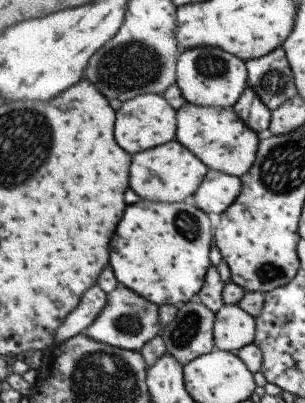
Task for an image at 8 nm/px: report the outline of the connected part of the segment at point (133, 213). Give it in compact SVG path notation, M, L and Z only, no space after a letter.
M187 198L187 200L178 203L164 203L161 201L150 201L143 199L141 202L128 205L124 218L121 219L121 222L117 227L116 235L111 238L112 254L110 264L113 267L120 284L133 289L135 293L140 294L147 300L153 301L155 304L158 304L158 306L184 305L185 303L189 303L190 300L193 300L193 296L197 296L201 292L201 289L205 286L209 267L213 265L210 259L210 254L212 251L212 243L214 242L215 238L215 229L213 226L211 226L211 220L209 220L207 213L208 212L205 212L202 208L199 208L195 204L194 198Z

